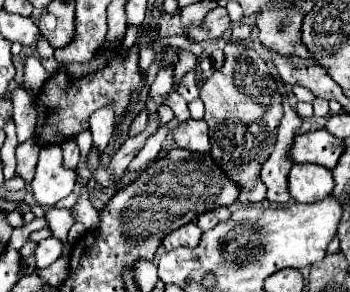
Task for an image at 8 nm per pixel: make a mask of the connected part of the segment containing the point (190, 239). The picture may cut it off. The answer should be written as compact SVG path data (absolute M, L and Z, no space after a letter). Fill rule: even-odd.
M187 223L187 225L175 229L173 233L169 233L163 239L163 247L167 251L171 251L175 247L197 247L199 241L201 241L201 229L195 223Z

